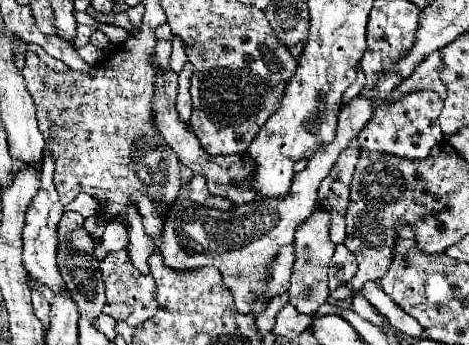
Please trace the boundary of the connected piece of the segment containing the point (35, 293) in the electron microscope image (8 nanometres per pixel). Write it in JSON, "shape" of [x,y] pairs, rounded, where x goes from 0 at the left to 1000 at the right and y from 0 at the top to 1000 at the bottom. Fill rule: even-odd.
{"shape":[[[72,832],[68,838],[68,884],[72,884],[72,907],[77,907],[77,919],[85,925],[85,936],[90,936],[90,948],[98,948],[107,930],[102,930],[102,913],[107,913],[107,884],[102,884],[102,872],[90,861],[90,849]]]}

